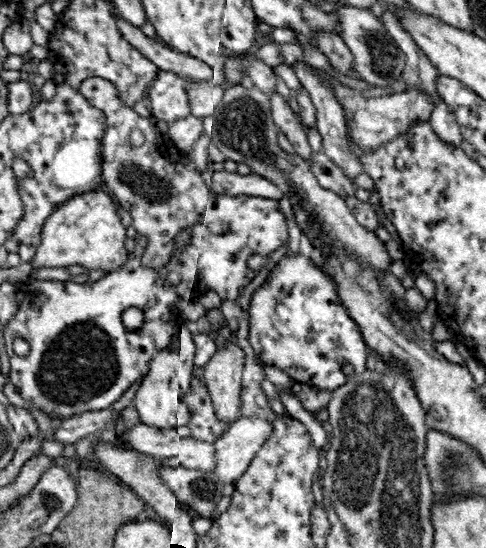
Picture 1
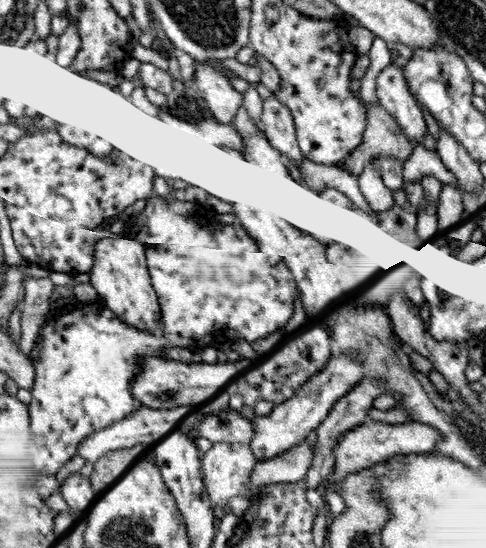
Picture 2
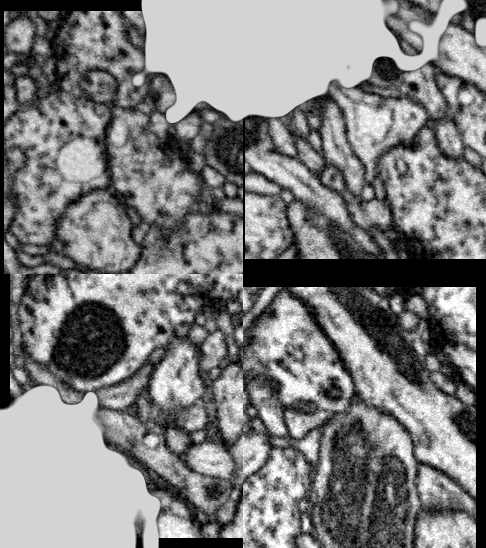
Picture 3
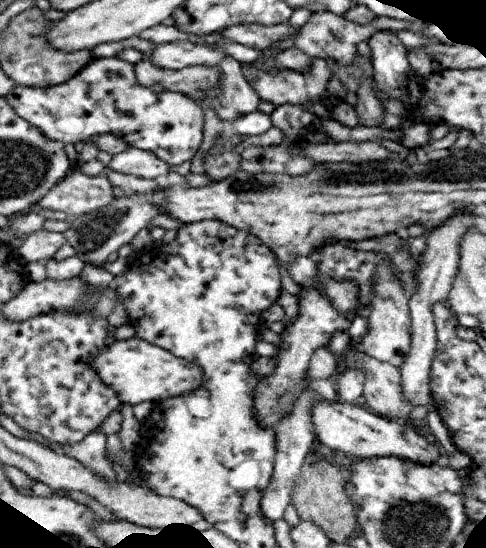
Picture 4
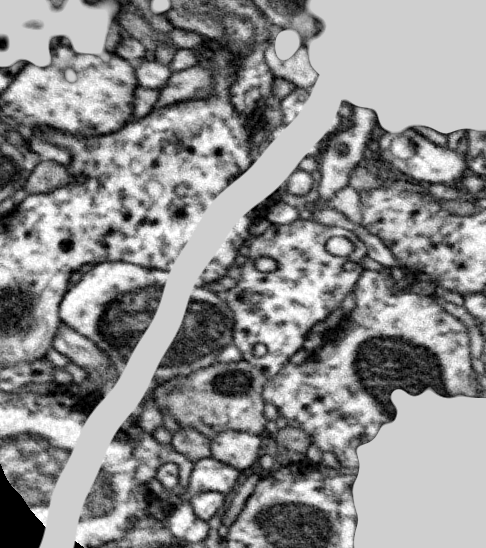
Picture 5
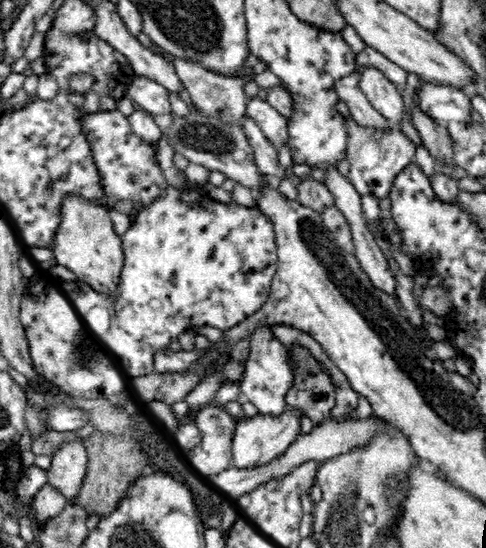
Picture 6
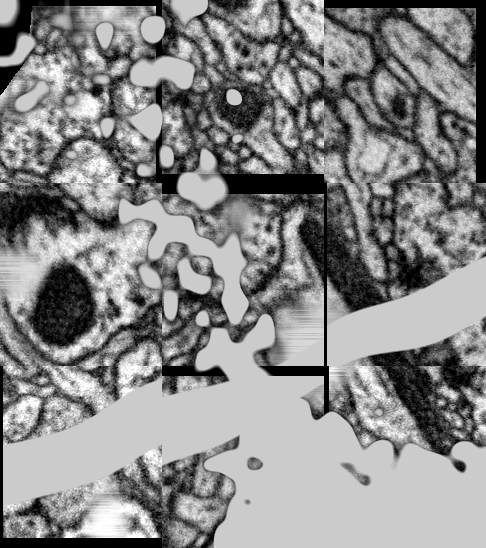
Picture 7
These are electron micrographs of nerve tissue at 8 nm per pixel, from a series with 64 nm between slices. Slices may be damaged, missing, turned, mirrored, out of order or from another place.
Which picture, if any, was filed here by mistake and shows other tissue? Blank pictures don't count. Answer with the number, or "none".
5

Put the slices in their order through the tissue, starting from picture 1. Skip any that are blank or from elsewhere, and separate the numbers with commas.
1, 3, 7, 6, 4, 2

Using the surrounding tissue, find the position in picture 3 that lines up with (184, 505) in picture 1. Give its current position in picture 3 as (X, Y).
(192, 510)

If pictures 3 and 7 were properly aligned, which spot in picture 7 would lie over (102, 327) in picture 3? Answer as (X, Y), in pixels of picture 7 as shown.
(76, 291)

